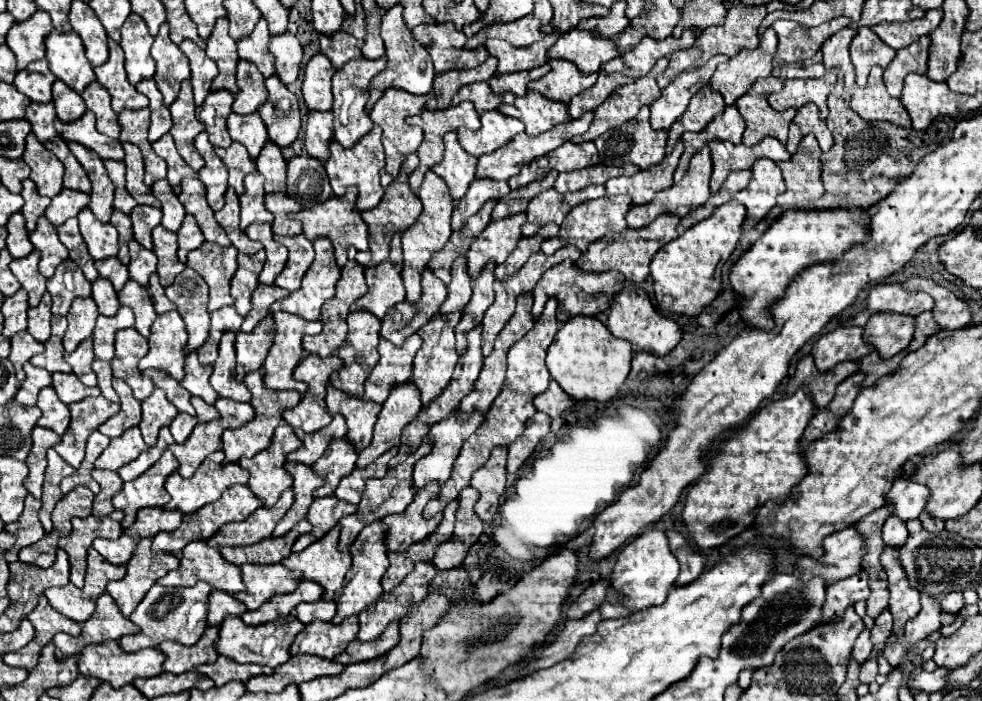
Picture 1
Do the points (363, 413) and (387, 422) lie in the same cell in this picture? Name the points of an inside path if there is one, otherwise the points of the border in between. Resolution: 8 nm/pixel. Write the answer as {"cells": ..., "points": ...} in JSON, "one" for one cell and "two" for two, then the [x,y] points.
{"cells":"two","points":[[358,453],[361,450],[367,448],[369,444],[371,444],[372,435],[374,432],[374,425],[377,421],[382,405]]}

